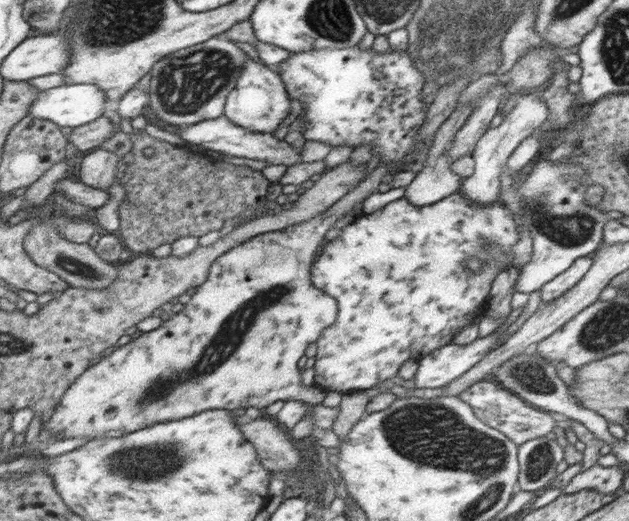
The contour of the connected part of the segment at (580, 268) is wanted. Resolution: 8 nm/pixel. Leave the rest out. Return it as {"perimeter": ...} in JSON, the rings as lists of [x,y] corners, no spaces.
{"perimeter":[[[591,256],[579,257],[571,263],[567,270],[554,276],[549,282],[542,284],[540,287],[541,303],[549,304],[554,298],[574,288],[579,280],[581,280],[581,277],[589,270],[591,263]]]}

